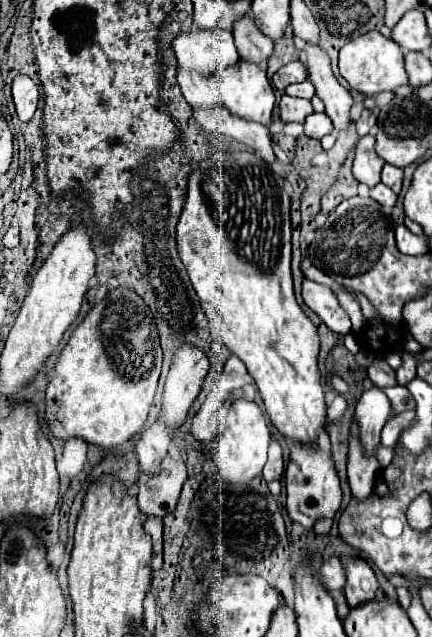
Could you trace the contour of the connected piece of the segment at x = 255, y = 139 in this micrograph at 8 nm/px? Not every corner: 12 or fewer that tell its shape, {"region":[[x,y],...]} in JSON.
{"region":[[224,105],[194,109],[204,131],[248,145],[266,163],[276,161],[272,135],[260,123],[230,115]]}

